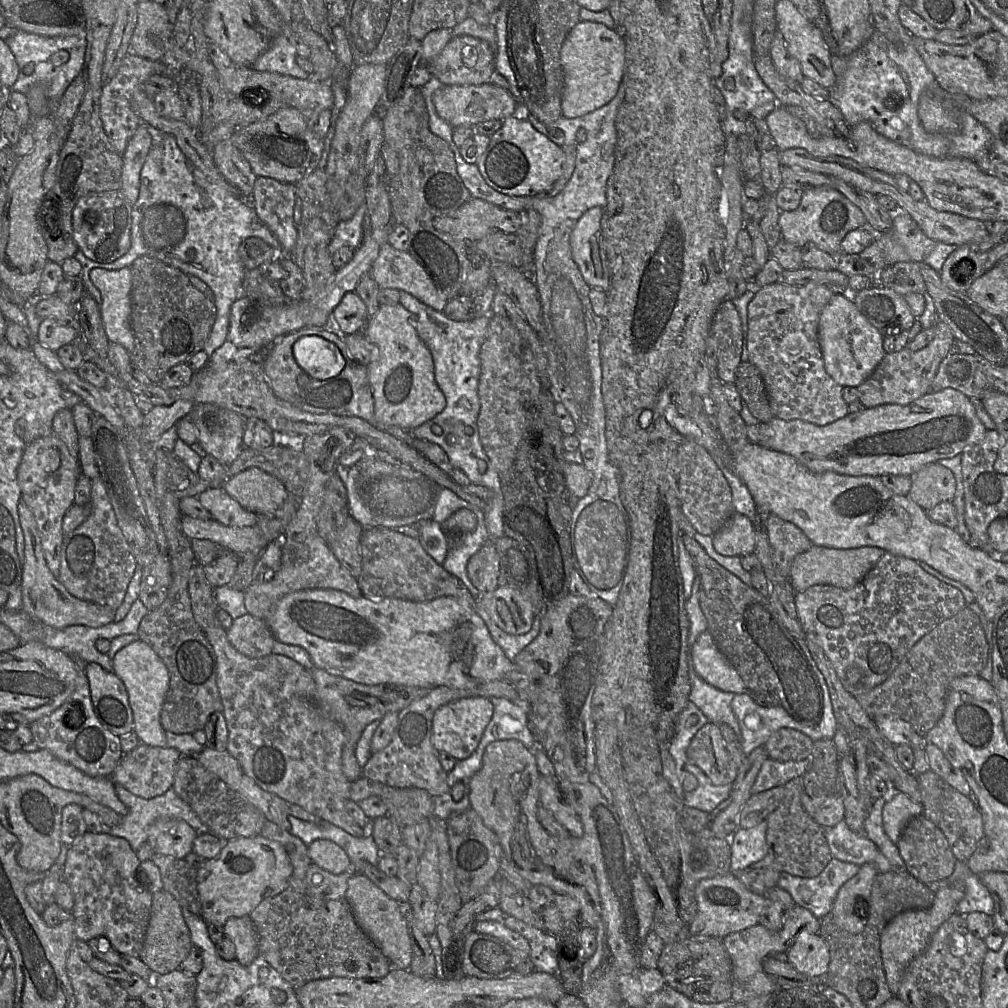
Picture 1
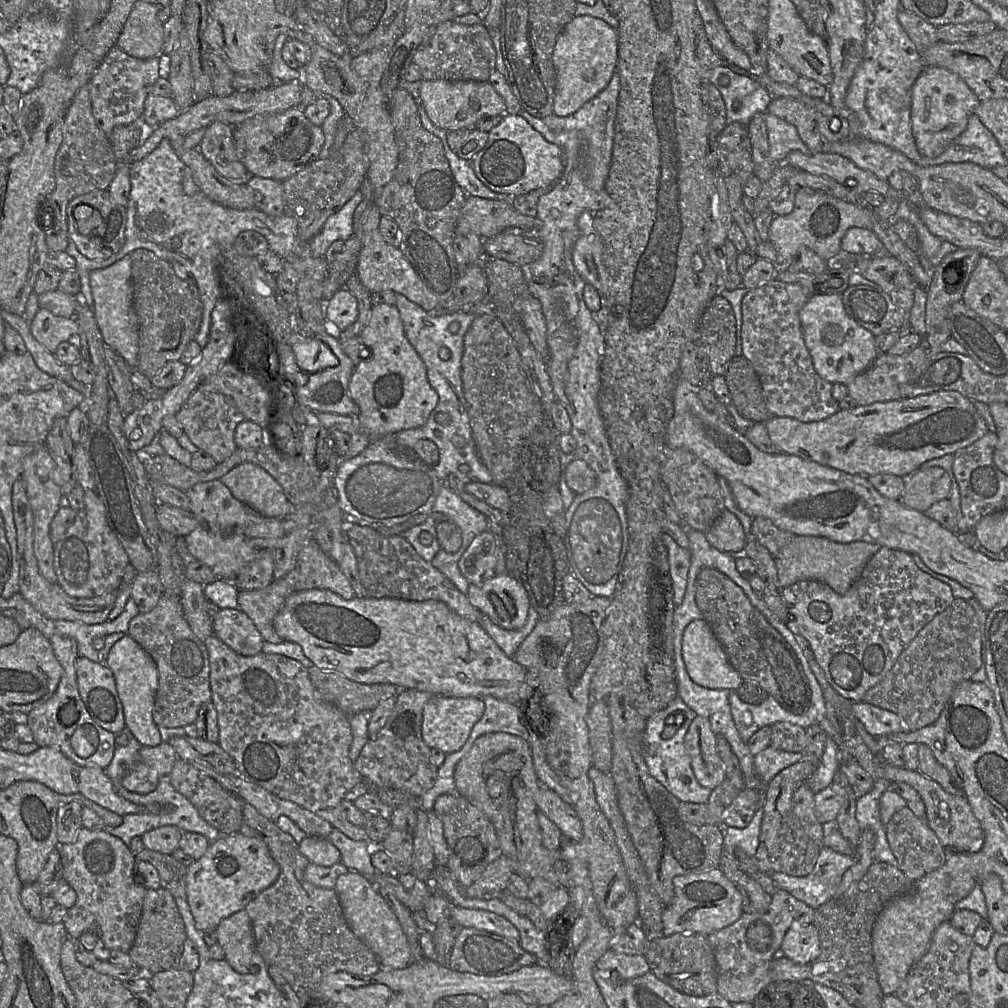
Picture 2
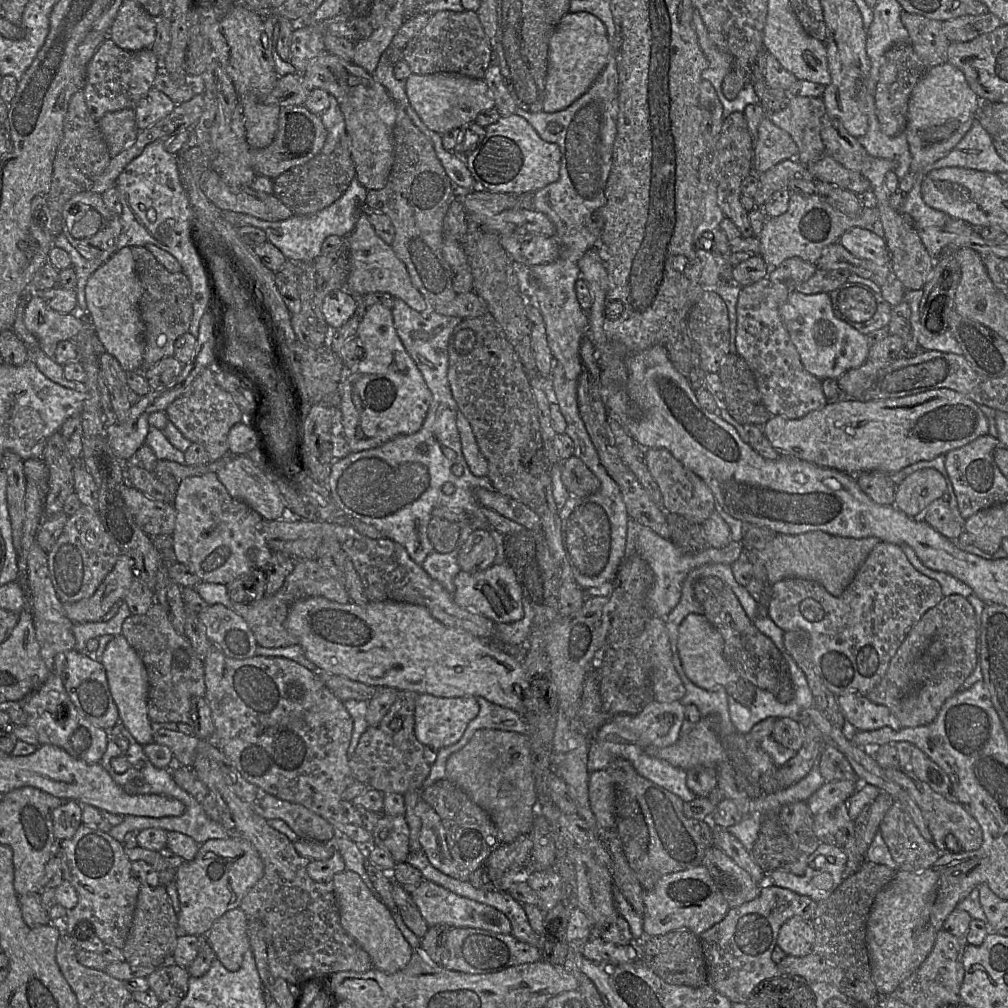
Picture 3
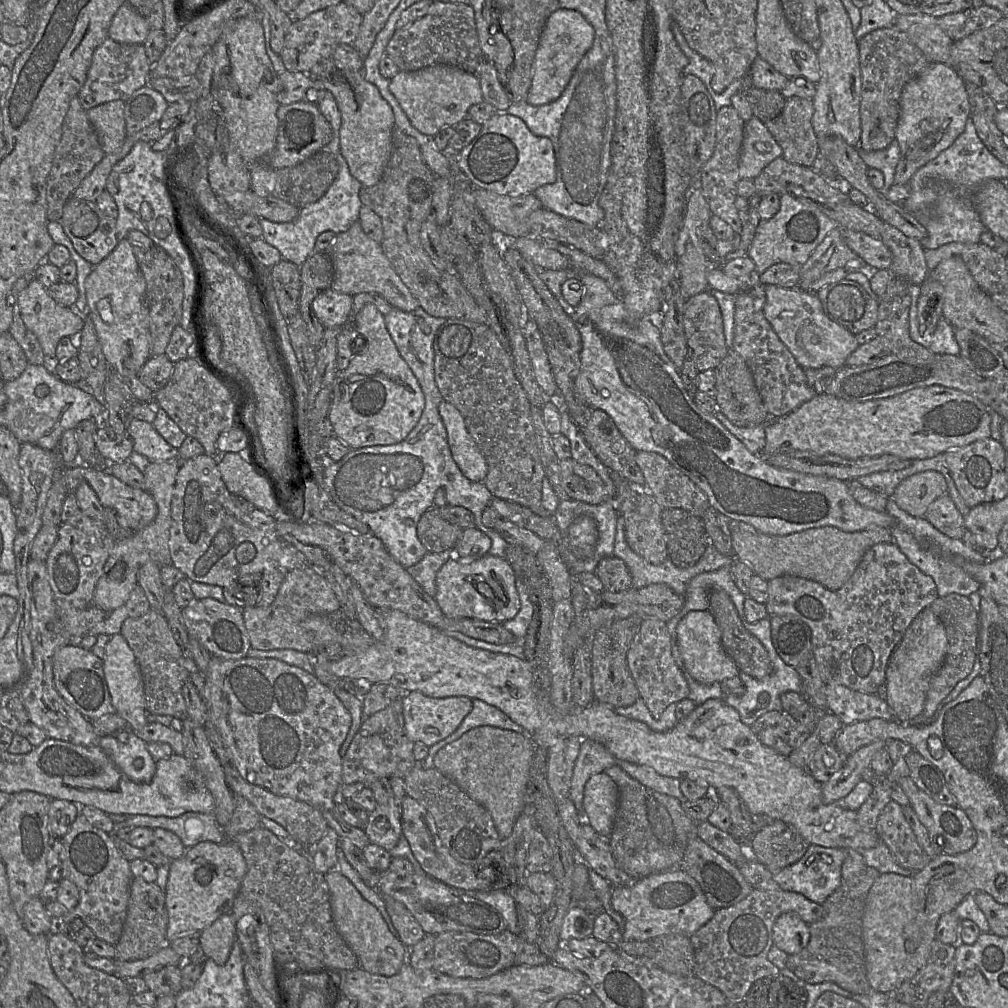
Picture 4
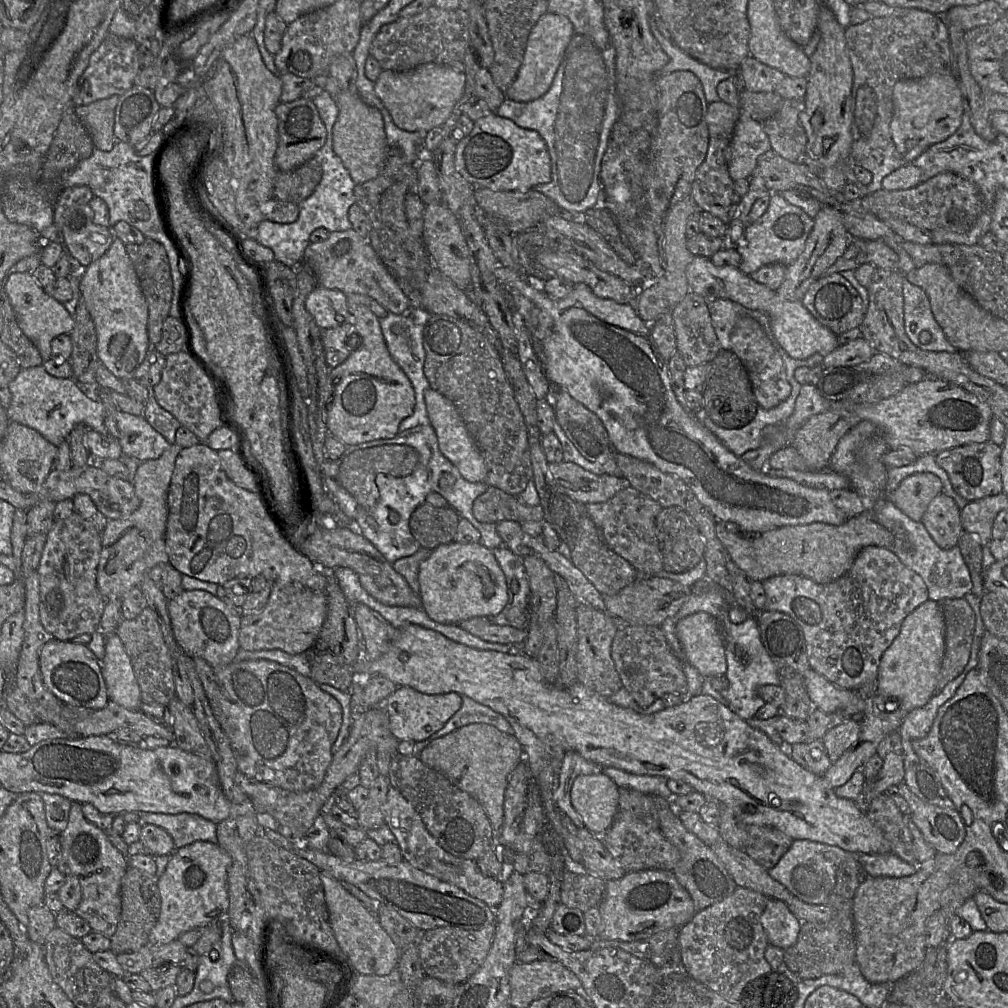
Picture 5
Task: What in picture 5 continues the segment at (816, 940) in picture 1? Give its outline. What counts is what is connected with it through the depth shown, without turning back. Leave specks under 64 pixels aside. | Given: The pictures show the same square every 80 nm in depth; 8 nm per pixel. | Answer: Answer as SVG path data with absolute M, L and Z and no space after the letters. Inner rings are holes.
M774 898L767 901L761 923L769 944L783 950L796 943L802 926L802 921L790 911L786 903Z

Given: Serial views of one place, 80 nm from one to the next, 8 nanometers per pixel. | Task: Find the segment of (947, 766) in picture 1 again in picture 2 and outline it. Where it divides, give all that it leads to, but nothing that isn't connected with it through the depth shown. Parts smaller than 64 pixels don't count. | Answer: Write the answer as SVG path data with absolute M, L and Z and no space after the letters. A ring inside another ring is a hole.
M918 745L918 759L917 771L919 773L937 782L947 793L964 797L963 789L949 771L936 760L928 746Z

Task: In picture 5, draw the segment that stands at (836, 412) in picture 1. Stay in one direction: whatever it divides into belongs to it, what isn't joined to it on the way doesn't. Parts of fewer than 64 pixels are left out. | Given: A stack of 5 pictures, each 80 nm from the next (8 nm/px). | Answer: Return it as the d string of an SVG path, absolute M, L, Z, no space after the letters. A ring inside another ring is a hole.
M751 316L741 317L731 334L732 351L745 366L753 393L760 407L771 409L785 401L791 394L792 387L787 379L786 369L779 347L774 339L766 333L762 325Z

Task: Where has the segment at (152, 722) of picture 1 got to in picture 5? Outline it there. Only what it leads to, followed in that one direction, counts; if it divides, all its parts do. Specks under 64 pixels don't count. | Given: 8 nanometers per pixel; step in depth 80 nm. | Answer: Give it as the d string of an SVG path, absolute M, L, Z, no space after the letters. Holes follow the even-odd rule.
M116 634L106 638L101 669L109 699L128 710L140 710L141 691L130 658Z

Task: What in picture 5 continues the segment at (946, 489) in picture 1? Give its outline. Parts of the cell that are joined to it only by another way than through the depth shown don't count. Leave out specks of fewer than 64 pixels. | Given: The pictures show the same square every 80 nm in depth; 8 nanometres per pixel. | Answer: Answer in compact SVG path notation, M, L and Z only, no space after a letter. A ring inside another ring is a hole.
M917 473L901 482L887 498L914 521L921 521L930 502L943 492L941 479L933 473Z

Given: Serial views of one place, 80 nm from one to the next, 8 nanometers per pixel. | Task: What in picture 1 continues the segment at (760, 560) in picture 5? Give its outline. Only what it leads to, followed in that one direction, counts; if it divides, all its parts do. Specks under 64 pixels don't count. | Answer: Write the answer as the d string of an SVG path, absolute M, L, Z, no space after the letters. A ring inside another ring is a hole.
M813 545L808 551L799 554L793 560L790 582L795 592L805 591L814 585L851 589L865 578L885 552L880 548L870 546L835 549Z

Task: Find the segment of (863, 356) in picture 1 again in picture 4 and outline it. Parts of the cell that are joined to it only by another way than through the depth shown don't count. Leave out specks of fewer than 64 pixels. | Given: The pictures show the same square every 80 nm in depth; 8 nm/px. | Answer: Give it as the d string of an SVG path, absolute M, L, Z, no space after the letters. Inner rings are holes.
M774 285L764 287L764 315L802 368L816 369L830 366L838 370L846 366L847 358L860 344L855 334L825 315L816 293Z

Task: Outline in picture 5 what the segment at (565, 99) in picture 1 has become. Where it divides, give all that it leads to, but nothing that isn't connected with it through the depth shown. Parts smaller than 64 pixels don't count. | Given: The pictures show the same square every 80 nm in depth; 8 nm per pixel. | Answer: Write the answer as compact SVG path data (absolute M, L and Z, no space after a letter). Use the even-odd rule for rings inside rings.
M553 13L542 15L530 32L522 64L514 82L505 92L506 97L517 102L530 102L546 94L573 35L574 27L567 17Z

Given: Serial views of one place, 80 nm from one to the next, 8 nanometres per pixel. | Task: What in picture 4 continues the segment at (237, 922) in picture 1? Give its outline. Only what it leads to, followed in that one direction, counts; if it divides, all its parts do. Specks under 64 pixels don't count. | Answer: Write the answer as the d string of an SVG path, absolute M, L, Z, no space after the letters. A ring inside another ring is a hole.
M228 913L220 916L201 932L199 946L208 958L218 965L224 965L235 941L234 917Z

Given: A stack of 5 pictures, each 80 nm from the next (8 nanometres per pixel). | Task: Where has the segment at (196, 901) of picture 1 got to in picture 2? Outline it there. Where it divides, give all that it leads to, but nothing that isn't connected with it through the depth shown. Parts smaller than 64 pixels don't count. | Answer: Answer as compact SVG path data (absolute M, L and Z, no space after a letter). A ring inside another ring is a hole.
M147 848L135 855L136 861L146 861L158 871L161 887L168 890L174 898L186 899L187 867L171 855L151 851Z

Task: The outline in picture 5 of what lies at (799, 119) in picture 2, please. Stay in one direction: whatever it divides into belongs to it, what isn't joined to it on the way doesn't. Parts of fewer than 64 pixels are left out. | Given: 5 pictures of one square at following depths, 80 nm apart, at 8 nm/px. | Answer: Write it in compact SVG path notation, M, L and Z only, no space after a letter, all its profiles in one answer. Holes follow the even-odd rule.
M785 99L779 111L763 122L771 149L793 163L805 162L807 136L799 121L803 99Z

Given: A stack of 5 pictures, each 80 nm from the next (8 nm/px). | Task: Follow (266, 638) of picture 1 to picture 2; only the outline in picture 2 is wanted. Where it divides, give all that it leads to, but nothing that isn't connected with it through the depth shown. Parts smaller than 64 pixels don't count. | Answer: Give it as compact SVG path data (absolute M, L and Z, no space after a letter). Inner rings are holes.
M222 608L213 617L213 634L242 656L260 654L265 643L253 621L238 609Z

